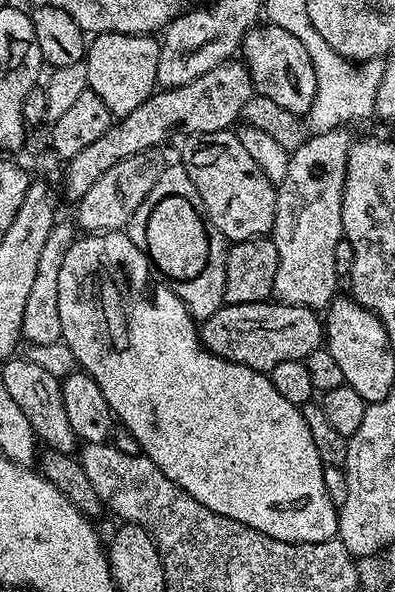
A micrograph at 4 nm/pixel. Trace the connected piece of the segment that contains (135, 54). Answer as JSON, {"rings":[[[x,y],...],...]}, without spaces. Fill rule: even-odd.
{"rings":[[[105,33],[96,35],[87,44],[85,62],[87,64],[87,86],[105,106],[112,116],[122,117],[133,113],[157,90],[157,61],[160,40],[151,35],[126,35],[125,33]]]}

